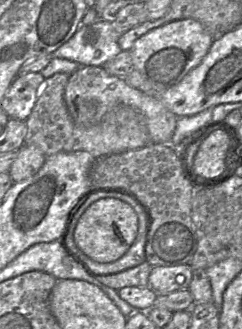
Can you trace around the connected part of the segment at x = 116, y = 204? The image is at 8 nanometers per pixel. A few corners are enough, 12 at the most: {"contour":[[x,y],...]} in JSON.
{"contour":[[110,196],[92,203],[72,238],[85,257],[110,263],[135,241],[139,219]]}

